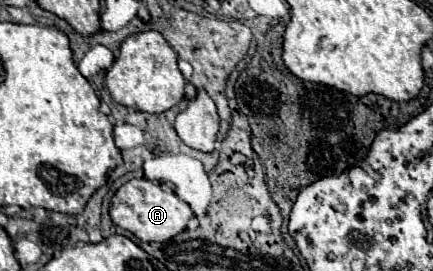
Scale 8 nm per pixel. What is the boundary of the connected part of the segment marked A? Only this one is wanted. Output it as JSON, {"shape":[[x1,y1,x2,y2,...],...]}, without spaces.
{"shape":[[132,178,126,184,122,184,118,192,112,196,110,204,112,222,132,232,138,240,146,242,166,242,174,238,186,228,192,216,194,216,192,208,186,202,182,202,174,192,168,192,160,184,154,184,146,178]]}

